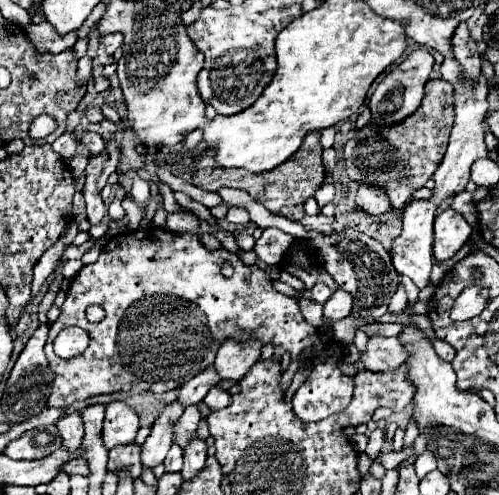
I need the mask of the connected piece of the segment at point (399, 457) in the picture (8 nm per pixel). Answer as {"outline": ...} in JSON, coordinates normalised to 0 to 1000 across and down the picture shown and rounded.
{"outline":[[[820,899],[816,905],[804,909],[804,913],[760,913],[760,921],[756,921],[756,933],[764,933],[768,937],[768,945],[776,945],[776,949],[784,949],[784,945],[792,945],[792,941],[800,941],[820,917],[826,917],[826,899]]]}

